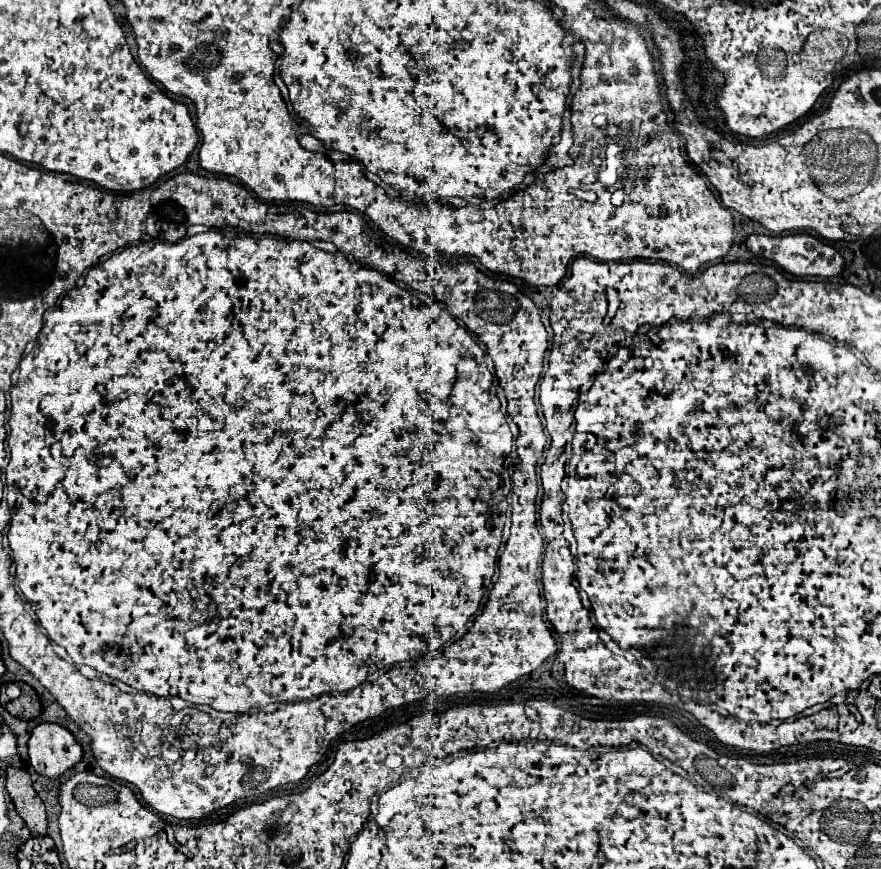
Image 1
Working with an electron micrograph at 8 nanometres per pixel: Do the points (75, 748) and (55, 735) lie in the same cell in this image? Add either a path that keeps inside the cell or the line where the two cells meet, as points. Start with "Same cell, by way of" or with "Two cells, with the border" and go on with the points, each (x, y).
Same cell, by way of (75, 749), (64, 761)

